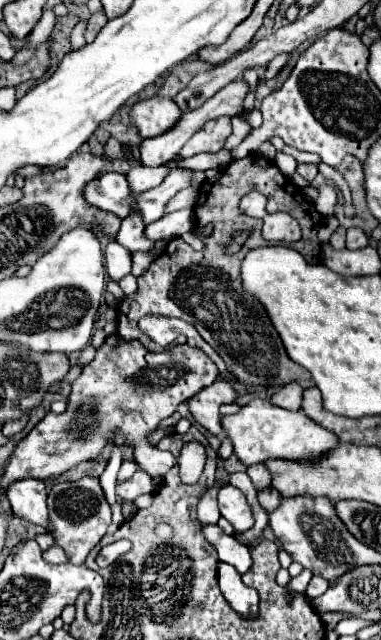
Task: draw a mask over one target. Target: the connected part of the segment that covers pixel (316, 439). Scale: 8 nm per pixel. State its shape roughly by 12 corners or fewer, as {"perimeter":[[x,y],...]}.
{"perimeter":[[255,398],[223,428],[245,466],[319,460],[339,438]]}

